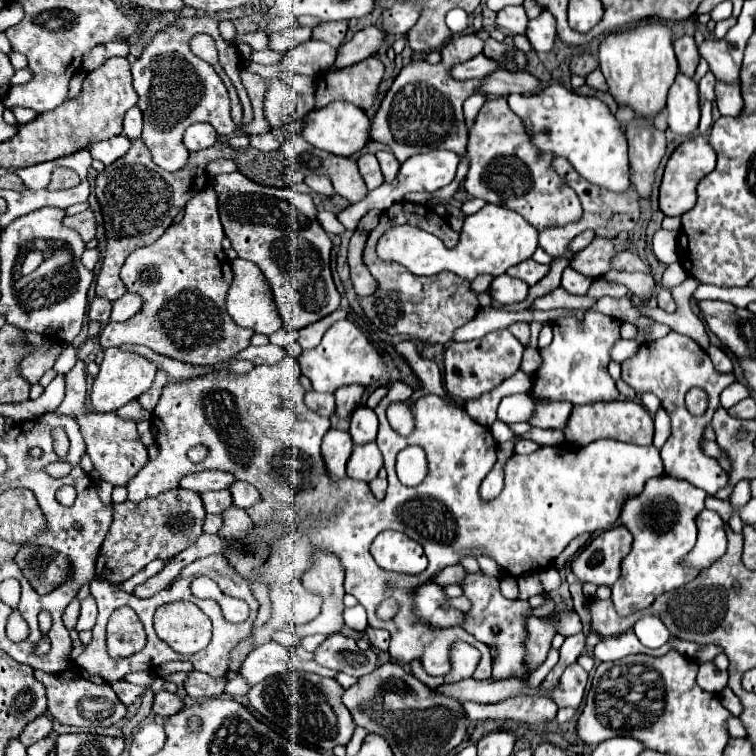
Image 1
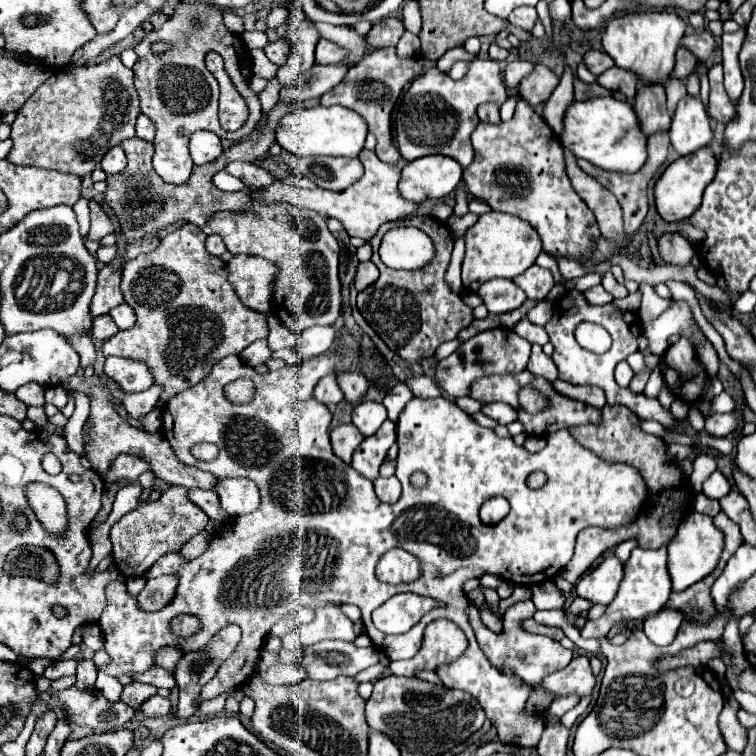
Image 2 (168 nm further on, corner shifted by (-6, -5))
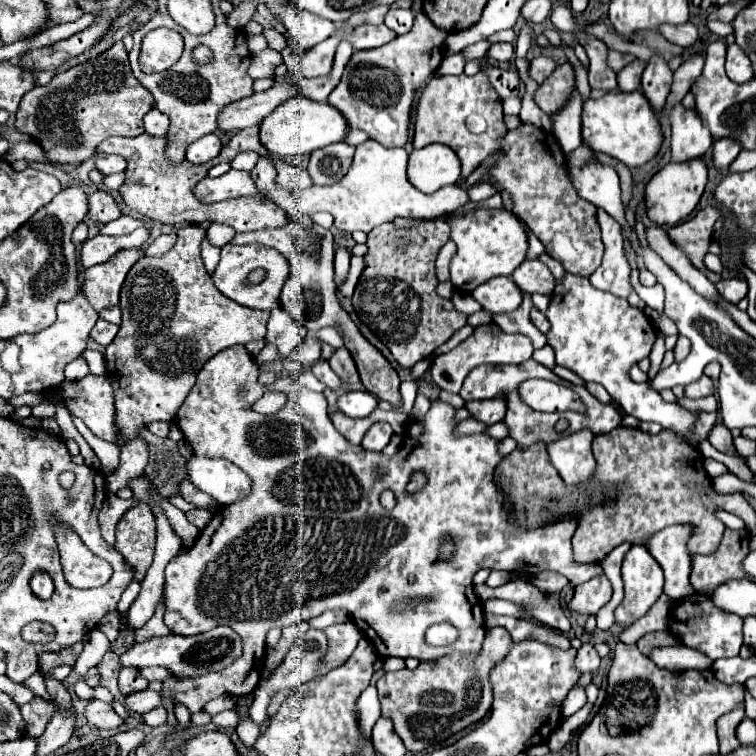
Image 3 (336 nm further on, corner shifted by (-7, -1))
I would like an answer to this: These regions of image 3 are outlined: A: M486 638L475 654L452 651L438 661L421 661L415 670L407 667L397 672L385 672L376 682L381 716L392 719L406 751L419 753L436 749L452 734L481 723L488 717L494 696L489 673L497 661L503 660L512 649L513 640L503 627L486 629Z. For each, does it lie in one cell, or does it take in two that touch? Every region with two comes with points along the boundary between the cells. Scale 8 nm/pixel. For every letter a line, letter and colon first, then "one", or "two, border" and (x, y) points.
A: one

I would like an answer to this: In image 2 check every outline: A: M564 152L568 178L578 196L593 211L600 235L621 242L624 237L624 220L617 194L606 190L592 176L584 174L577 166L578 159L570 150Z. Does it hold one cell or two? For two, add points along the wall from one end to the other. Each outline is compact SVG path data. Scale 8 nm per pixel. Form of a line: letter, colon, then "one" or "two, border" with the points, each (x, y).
A: one

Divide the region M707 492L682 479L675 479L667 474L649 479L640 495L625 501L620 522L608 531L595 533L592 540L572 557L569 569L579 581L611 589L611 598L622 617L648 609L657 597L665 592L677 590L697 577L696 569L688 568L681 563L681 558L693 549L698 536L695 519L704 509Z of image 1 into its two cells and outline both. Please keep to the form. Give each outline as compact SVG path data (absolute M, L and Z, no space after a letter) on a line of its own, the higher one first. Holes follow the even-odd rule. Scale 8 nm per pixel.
M664 474L649 479L640 495L625 501L619 523L629 529L633 541L631 552L621 561L619 580L610 587L610 600L613 602L619 616L626 617L632 613L648 609L660 595L677 590L677 588L686 585L697 577L696 569L682 565L681 558L688 555L696 543L698 530L695 519L698 513L703 511L707 495L705 490L701 490L691 485L691 483L685 482L685 480L675 479Z
M620 523L608 531L595 533L592 540L572 557L569 569L579 581L610 588L619 580L621 561L631 552L632 541L633 537L629 529Z

